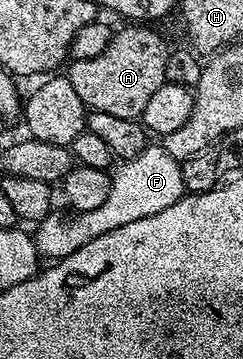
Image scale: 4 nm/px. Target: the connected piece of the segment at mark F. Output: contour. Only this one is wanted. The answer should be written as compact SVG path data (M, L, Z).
M149 145L142 154L133 159L123 160L111 172L112 184L106 201L98 205L98 209L78 211L69 214L69 219L59 219L56 213L48 215L35 228L36 252L41 260L55 261L70 257L82 245L94 241L94 237L102 237L102 233L110 233L110 229L119 229L122 225L130 225L130 221L142 221L142 217L154 217L154 213L162 213L162 209L170 209L174 201L186 194L182 181L181 160L170 157L162 145Z

